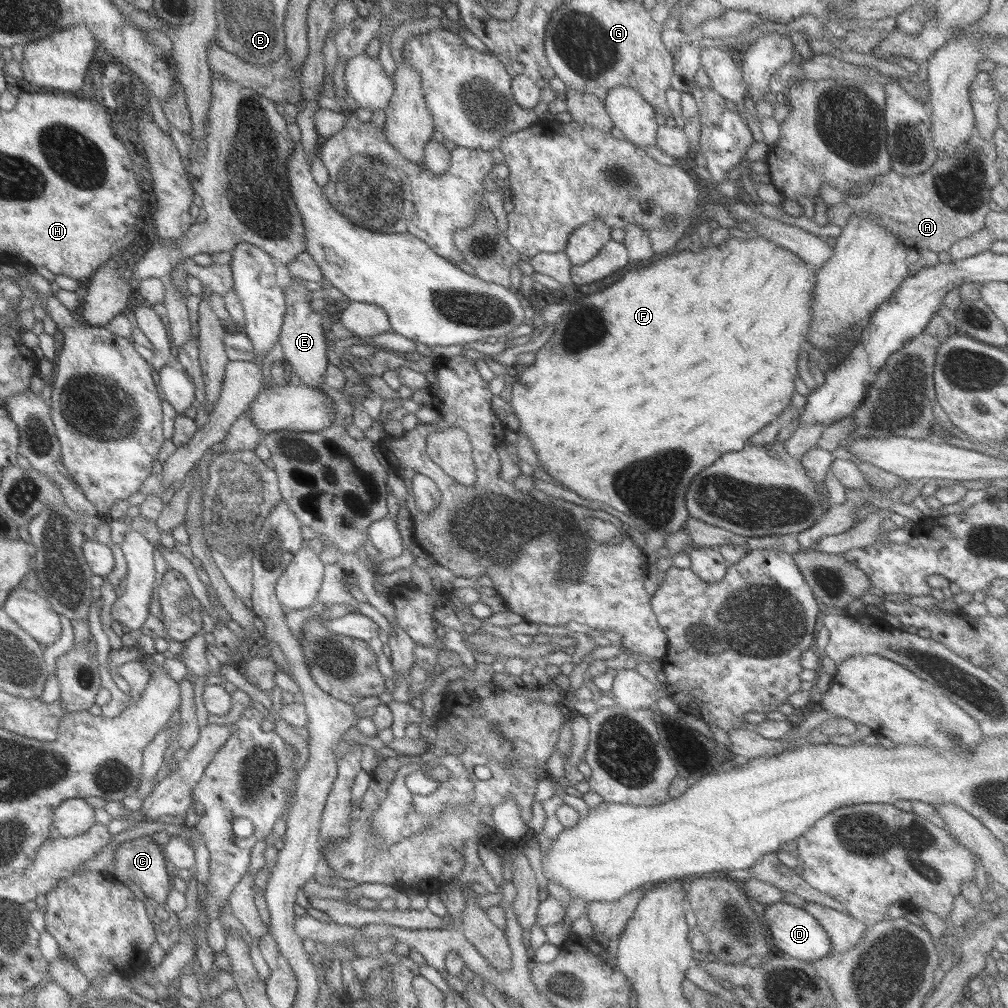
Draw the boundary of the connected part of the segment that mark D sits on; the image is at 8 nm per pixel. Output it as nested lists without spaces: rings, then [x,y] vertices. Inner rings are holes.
[[[776,902],[766,905],[764,916],[766,917],[766,927],[769,929],[770,936],[772,936],[772,942],[781,952],[781,955],[809,963],[832,953],[832,944],[830,944],[828,934],[822,928],[820,922],[802,908],[791,906],[785,902]]]

